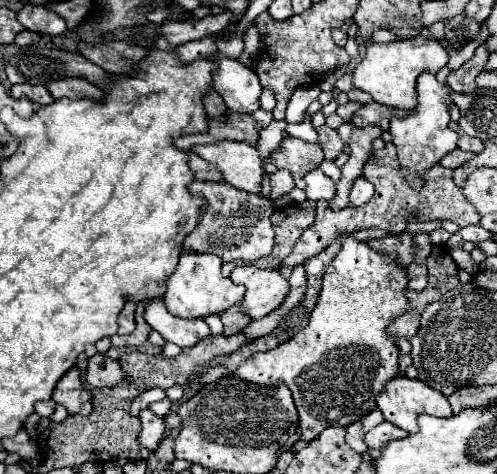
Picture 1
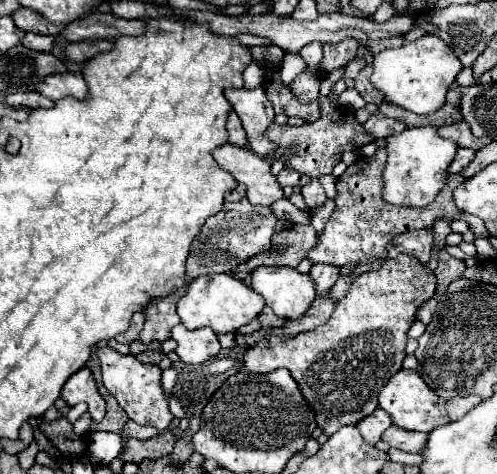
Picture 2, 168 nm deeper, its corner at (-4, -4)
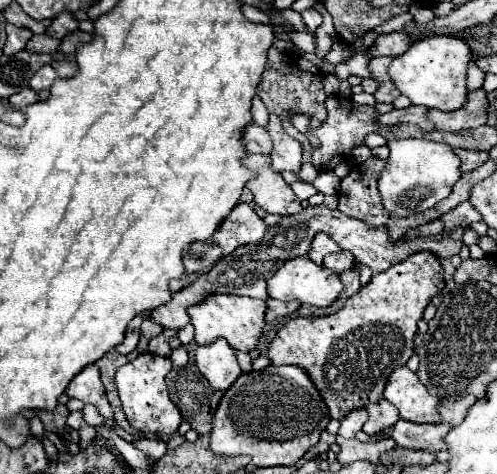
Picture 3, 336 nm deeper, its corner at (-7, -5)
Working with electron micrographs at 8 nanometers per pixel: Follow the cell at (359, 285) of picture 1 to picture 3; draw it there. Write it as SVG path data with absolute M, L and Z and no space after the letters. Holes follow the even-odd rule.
M415 253L409 259L391 265L387 271L373 275L371 281L353 297L349 297L345 307L337 313L325 317L297 317L287 321L287 325L283 325L267 345L265 355L269 357L271 365L301 367L319 389L325 405L329 407L331 419L341 421L347 417L347 413L377 403L379 397L383 397L387 377L395 367L403 367L413 355L413 335L417 333L417 321L423 317L425 307L443 289L443 285L443 269L439 259L433 253Z

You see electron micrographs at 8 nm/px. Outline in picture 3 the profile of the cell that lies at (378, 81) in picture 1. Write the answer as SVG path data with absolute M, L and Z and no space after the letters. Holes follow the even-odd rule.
M433 35L421 41L415 41L407 53L395 57L387 69L391 81L409 97L413 105L425 105L439 111L455 111L463 105L467 97L465 77L467 63L471 61L471 49L465 41L447 35Z

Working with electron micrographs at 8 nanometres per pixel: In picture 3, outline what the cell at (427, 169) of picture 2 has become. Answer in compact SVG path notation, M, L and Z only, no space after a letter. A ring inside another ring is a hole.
M397 139L389 141L387 147L391 149L391 155L379 175L379 193L385 209L399 217L409 217L431 209L441 199L449 197L453 185L461 177L459 157L449 145L431 143L425 139Z

